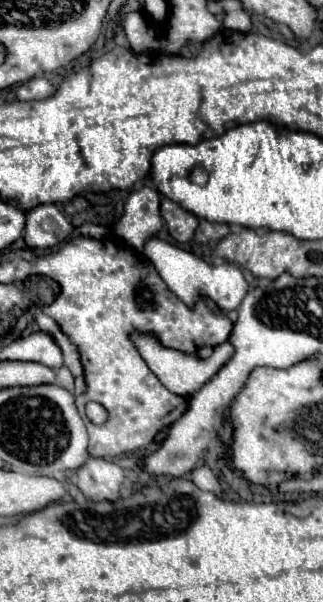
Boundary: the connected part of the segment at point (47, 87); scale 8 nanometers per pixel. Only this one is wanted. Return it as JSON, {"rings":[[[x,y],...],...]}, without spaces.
{"rings":[[[44,77],[33,78],[27,83],[22,84],[16,91],[18,100],[42,100],[54,94],[54,86]]]}

